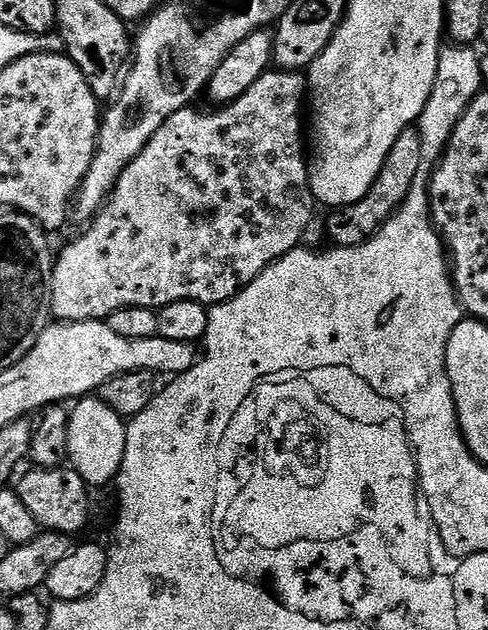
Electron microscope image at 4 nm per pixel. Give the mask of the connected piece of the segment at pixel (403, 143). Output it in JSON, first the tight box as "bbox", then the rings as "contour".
{"bbox":[325,129,421,247],"contour":[[[415,129],[399,133],[395,145],[391,145],[391,153],[387,153],[387,161],[367,197],[355,201],[346,207],[339,207],[328,212],[329,220],[325,223],[325,231],[329,234],[330,244],[338,247],[357,247],[367,242],[383,226],[404,203],[407,193],[415,177],[421,171],[421,134]]]}

